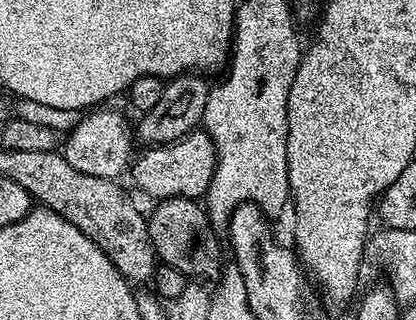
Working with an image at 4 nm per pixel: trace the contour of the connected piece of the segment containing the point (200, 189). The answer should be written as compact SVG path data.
M194 130L173 144L149 146L144 151L138 160L136 157L132 161L131 173L133 172L134 182L147 195L157 200L166 200L172 196L204 197L217 165L217 151L208 132Z

